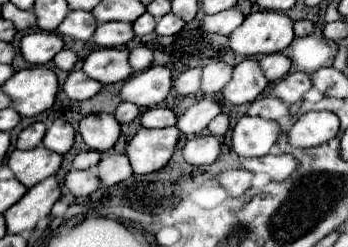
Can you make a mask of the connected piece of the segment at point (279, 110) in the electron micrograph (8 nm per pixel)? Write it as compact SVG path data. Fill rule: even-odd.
M259 97L249 105L247 115L279 121L281 117L289 115L289 107L279 97Z

